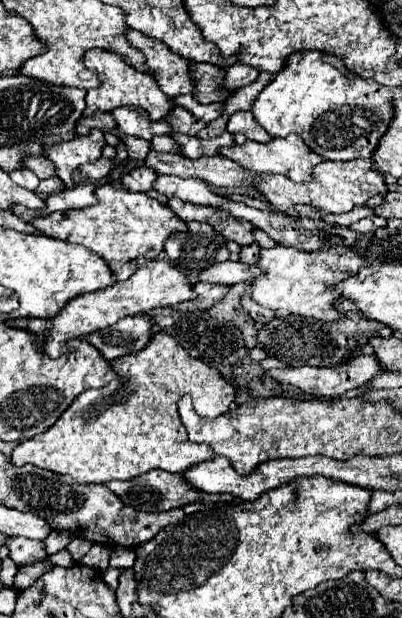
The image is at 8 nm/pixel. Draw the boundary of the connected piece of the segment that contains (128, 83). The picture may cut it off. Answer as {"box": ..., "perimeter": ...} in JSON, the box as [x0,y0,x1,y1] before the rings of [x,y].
{"box":[84,50,172,120],"perimeter":[[[90,50],[84,56],[84,63],[90,65],[90,68],[94,68],[98,72],[98,78],[100,78],[100,86],[86,92],[84,116],[92,116],[96,110],[110,112],[110,110],[114,110],[118,106],[142,108],[142,110],[146,110],[150,114],[152,120],[160,120],[162,116],[166,116],[170,112],[172,102],[158,88],[154,78],[150,74],[138,72],[134,66],[126,64],[122,56],[118,56],[114,52],[104,52],[104,50]]]}

